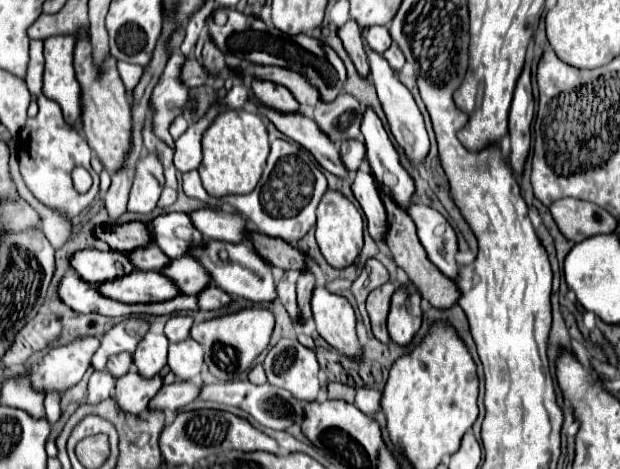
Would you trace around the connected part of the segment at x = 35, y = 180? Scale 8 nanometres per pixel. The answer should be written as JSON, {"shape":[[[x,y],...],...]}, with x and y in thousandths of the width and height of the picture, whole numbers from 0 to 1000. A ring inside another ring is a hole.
{"shape":[[[50,85],[47,102],[47,141],[44,141],[44,162],[40,175],[50,192],[50,200],[60,200],[60,222],[63,222],[63,243],[56,252],[44,252],[40,273],[31,286],[31,350],[34,350],[34,371],[44,392],[44,401],[53,409],[60,426],[69,435],[92,443],[102,452],[108,465],[121,465],[131,448],[137,448],[160,401],[160,371],[150,367],[144,341],[147,341],[147,316],[140,311],[137,294],[124,286],[98,247],[98,230],[79,209],[66,200],[66,158],[69,158],[69,85]],[[121,354],[134,354],[147,367],[150,375],[150,397],[144,409],[127,414],[118,401],[115,388],[115,367]]]}

